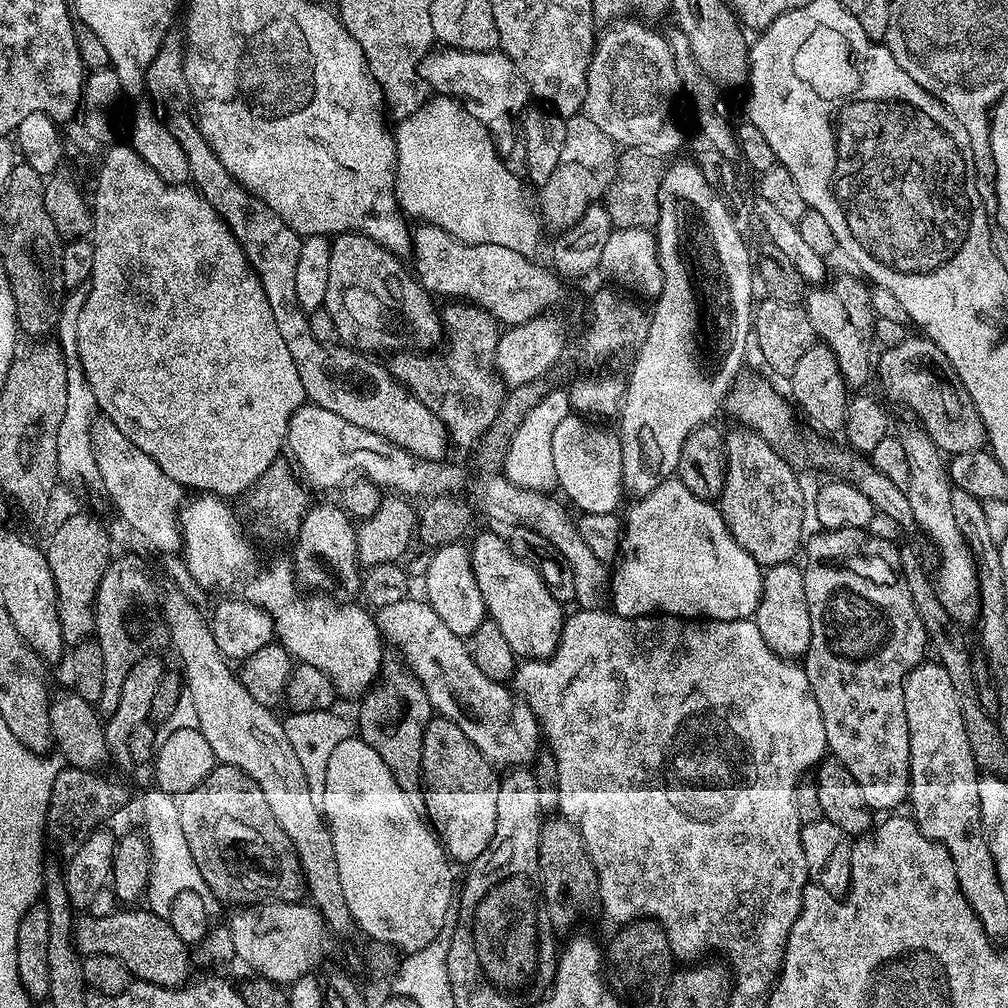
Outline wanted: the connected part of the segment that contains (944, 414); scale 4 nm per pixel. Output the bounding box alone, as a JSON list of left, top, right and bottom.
[875,334,985,454]

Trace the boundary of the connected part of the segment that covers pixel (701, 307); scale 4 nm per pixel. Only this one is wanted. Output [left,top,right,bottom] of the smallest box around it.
[618,160,754,497]

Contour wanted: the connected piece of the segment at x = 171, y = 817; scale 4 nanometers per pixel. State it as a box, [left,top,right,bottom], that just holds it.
[142,788,206,908]

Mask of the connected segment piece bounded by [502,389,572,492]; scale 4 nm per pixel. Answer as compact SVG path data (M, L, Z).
M549 389L519 424L508 446L507 456L504 459L503 475L520 488L536 491L549 491L556 484L554 462L552 462L552 436L556 426L567 416L571 415L571 395L567 389Z

